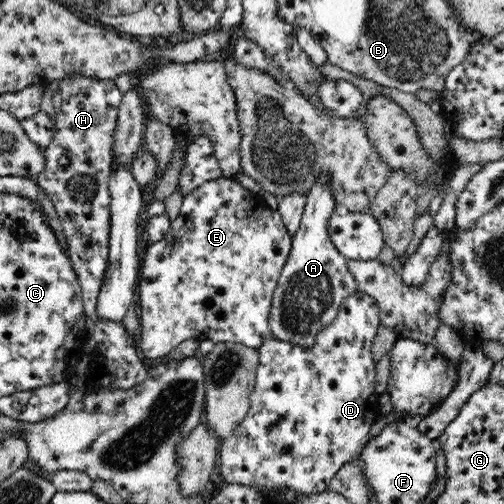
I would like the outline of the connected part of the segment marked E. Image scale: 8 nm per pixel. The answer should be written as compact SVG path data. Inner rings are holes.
M222 176L203 182L198 188L185 194L178 215L171 222L171 230L168 236L165 236L158 242L149 243L144 254L144 262L140 266L140 280L137 282L136 299L140 324L142 325L139 346L146 362L158 360L158 358L165 358L176 346L186 339L196 339L198 341L213 340L217 343L234 342L246 348L258 350L264 344L264 341L273 338L274 336L270 330L268 318L272 308L273 295L277 288L277 280L288 258L291 242L292 237L288 236L284 221L277 209L270 207L261 195L240 186L240 183L236 182L234 177Z

